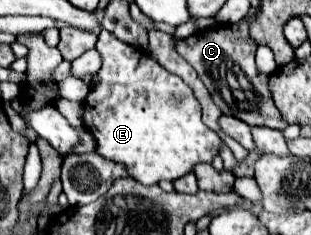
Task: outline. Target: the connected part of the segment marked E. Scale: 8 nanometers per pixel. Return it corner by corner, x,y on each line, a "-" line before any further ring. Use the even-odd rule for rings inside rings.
102,29
96,43
98,53
102,55
102,67
98,71
98,81
92,85
84,101
85,128
96,139
96,153
108,161
122,163
128,171
128,177
136,179
142,185
156,185
162,179
174,181
194,169
198,163
210,163
220,151
220,137
208,129
200,119
200,105
192,95
192,89
176,75
168,73
158,61
154,61
146,51
140,51
120,39
110,31

